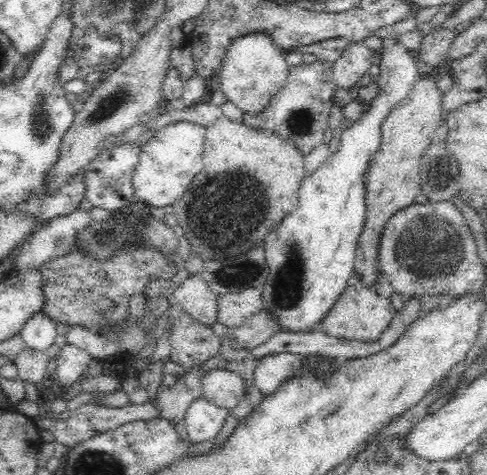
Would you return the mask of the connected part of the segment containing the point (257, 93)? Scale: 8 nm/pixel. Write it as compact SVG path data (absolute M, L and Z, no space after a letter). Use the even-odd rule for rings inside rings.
M252 32L236 38L226 50L220 75L220 90L226 101L232 102L242 113L257 116L268 106L270 100L282 89L288 77L286 51L272 42L271 36L265 32Z

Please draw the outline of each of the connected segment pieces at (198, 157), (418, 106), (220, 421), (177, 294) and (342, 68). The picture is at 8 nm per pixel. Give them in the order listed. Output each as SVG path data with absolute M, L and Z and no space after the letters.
M174 122L158 129L152 139L141 147L140 158L132 177L135 203L146 208L165 208L171 206L182 198L184 191L190 186L192 180L204 168L202 154L204 154L205 128L202 125L190 122Z
M420 76L407 98L388 114L381 126L380 150L372 156L365 172L366 219L354 262L355 272L364 286L374 286L376 276L382 270L378 262L378 248L380 234L384 232L388 220L397 211L415 204L416 196L422 193L420 162L428 146L435 141L435 133L445 115L442 111L443 94L437 88L437 80L438 77Z
M204 397L192 400L184 414L189 442L213 441L222 430L228 412L228 409L220 408Z
M190 274L174 289L172 300L196 322L210 327L218 321L218 297L200 274Z
M349 42L333 62L332 79L338 89L349 91L374 63L378 63L378 52L364 46L363 42Z

